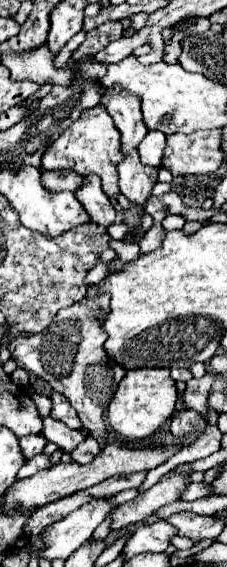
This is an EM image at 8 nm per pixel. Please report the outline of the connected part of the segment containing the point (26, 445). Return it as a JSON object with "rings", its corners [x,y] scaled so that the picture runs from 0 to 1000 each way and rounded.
{"rings":[[[137,765],[137,769],[84,772],[84,790],[93,790],[93,797],[101,797],[110,808],[181,801],[189,787],[198,787],[198,772],[181,765]]]}

